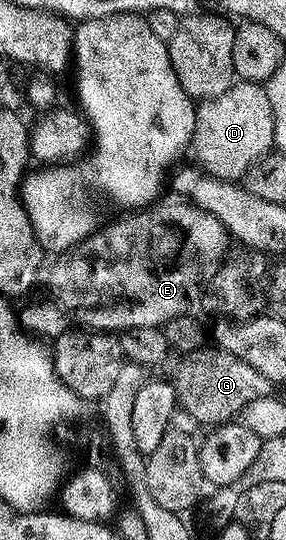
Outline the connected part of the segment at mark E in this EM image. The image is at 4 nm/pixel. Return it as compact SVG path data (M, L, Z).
M176 200L177 202L169 202L166 206L157 204L149 208L141 208L136 212L129 212L126 218L119 222L113 223L111 226L105 227L103 230L94 229L88 238L84 238L82 242L78 242L67 251L60 255L61 258L53 266L49 278L53 281L53 286L61 294L73 294L73 306L77 309L77 314L81 317L80 325L86 330L95 330L98 332L124 332L131 328L151 328L152 326L164 327L165 323L175 320L179 316L190 313L194 308L193 305L200 300L209 289L209 282L215 276L215 272L219 272L222 262L225 261L225 255L231 246L231 239L226 234L223 224L219 224L219 220L215 220L215 216L211 216L211 212L200 210L198 206L193 205L188 200Z

